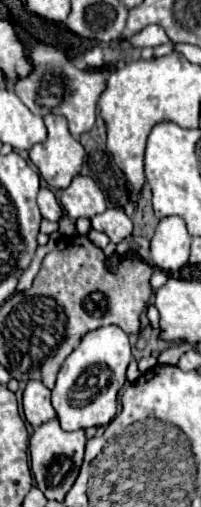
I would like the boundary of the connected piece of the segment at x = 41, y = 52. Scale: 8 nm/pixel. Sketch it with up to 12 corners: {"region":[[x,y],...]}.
{"region":[[30,49],[16,93],[40,117],[90,131],[108,73],[80,71],[58,49]]}

